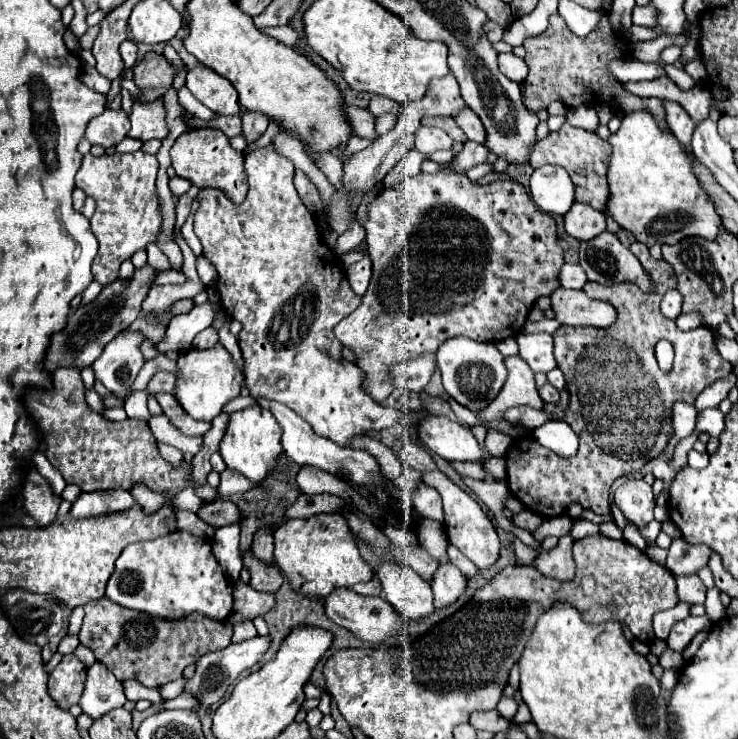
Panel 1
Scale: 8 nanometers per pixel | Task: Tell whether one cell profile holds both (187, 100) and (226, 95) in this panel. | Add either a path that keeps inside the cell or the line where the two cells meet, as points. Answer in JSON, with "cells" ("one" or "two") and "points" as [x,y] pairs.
{"cells":"two","points":[[186,85],[187,89],[205,107],[215,112],[217,116]]}

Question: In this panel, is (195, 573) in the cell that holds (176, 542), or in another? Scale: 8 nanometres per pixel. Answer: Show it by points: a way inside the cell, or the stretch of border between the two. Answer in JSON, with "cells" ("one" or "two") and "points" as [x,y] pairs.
{"cells":"one","points":[[183,558]]}

